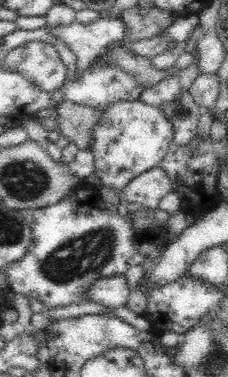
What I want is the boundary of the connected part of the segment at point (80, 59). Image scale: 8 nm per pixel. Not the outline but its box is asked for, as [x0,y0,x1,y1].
[47,17,128,79]

